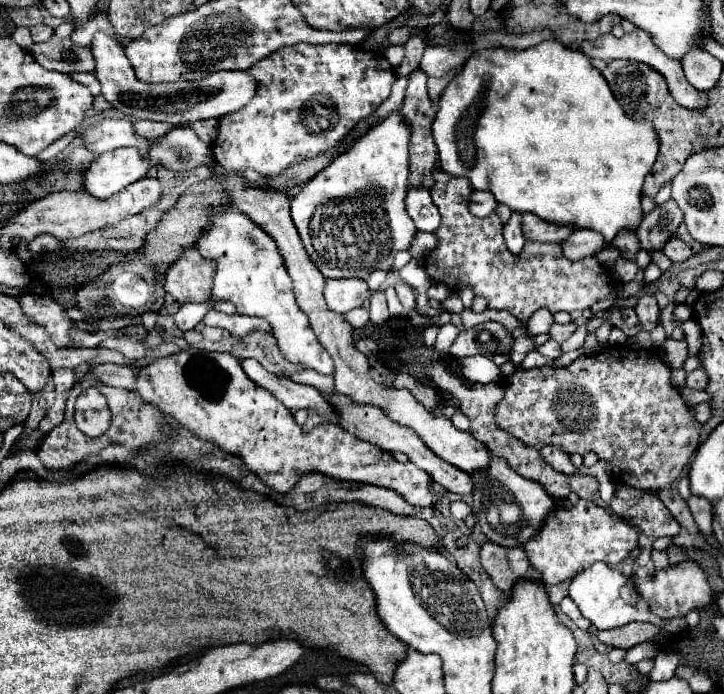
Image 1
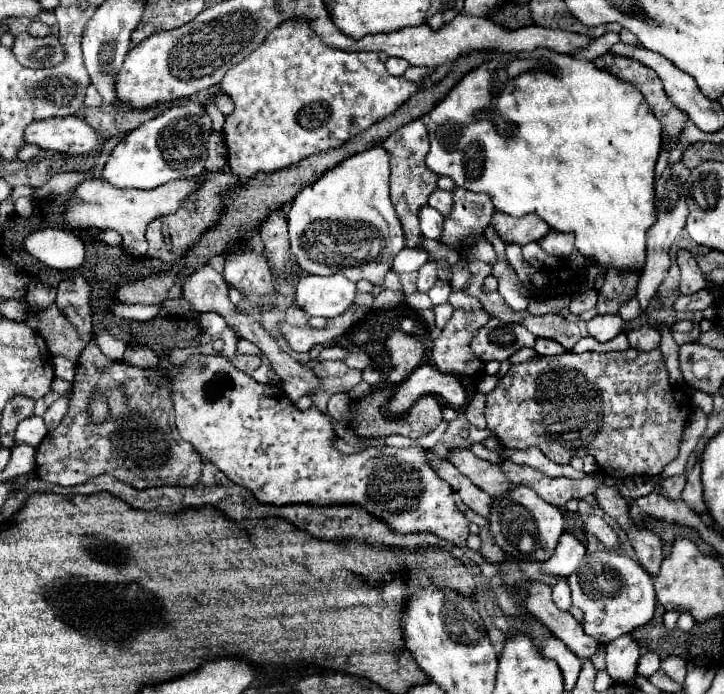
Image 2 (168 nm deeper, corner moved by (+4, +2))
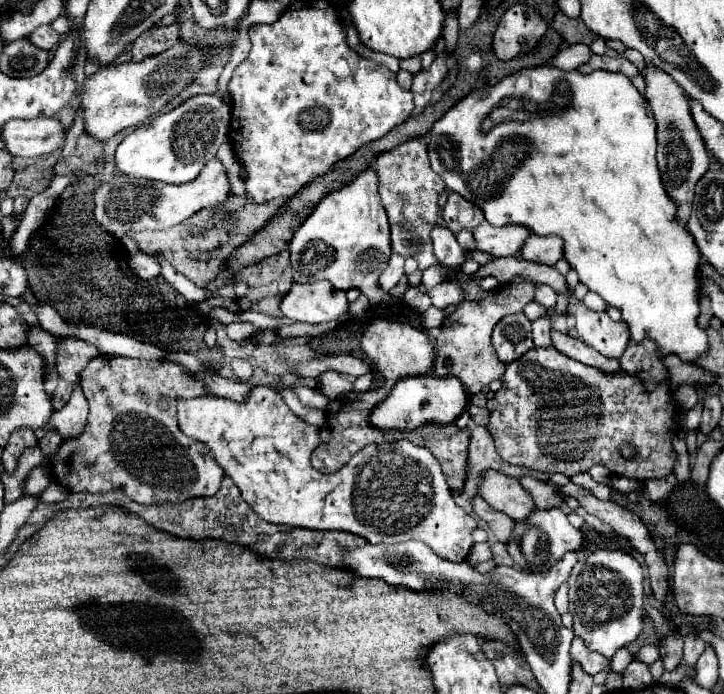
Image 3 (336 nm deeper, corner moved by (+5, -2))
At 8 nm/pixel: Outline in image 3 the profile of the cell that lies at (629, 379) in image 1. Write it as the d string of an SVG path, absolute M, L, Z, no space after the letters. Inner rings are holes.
M533 347L519 359L511 361L501 383L503 385L495 397L487 401L491 415L487 427L497 453L507 463L541 473L563 473L567 477L589 471L593 465L605 465L615 475L641 481L657 479L673 471L675 453L671 451L671 435L667 433L665 423L675 423L677 405L669 395L669 383L647 393L643 383L633 375L627 375L625 371L619 371L617 375L601 373L595 367L559 353L555 347ZM621 443L633 443L637 455L633 459L623 459L619 453Z

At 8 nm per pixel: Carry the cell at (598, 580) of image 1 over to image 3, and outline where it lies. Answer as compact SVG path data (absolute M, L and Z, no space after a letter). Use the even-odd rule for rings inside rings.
M593 551L579 553L579 561L569 575L569 613L573 615L573 631L591 651L611 659L617 649L635 641L643 629L643 569L637 559L625 551Z

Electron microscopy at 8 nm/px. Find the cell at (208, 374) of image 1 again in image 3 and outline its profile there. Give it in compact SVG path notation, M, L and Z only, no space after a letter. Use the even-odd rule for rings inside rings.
M259 385L251 391L245 403L235 403L217 395L179 401L177 417L183 433L207 443L225 475L231 477L241 489L243 499L247 499L255 513L269 523L283 523L315 531L347 531L367 539L369 543L403 543L411 539L423 541L437 555L443 555L449 561L465 561L473 547L471 533L477 529L477 521L453 501L441 467L431 451L417 447L407 439L387 445L369 445L355 455L353 469L321 473L309 463L313 449L321 443L319 429L303 423L303 419L299 419L287 407L279 395L279 389Z

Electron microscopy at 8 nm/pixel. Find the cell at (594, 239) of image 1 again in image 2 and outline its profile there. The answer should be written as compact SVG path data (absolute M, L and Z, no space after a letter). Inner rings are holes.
M550 231L544 241L540 241L540 247L550 253L550 255L556 255L556 257L570 257L572 251L576 249L574 247L574 233L560 233L560 231Z

